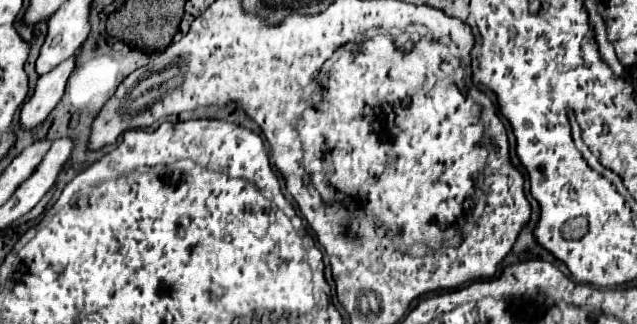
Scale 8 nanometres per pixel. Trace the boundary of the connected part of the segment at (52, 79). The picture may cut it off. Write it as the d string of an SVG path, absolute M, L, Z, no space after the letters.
M69 57L67 61L57 65L57 69L53 69L51 73L39 77L33 97L27 103L23 103L23 107L21 107L21 113L19 113L21 129L31 131L47 119L47 115L61 101L73 67L75 67L75 57Z

